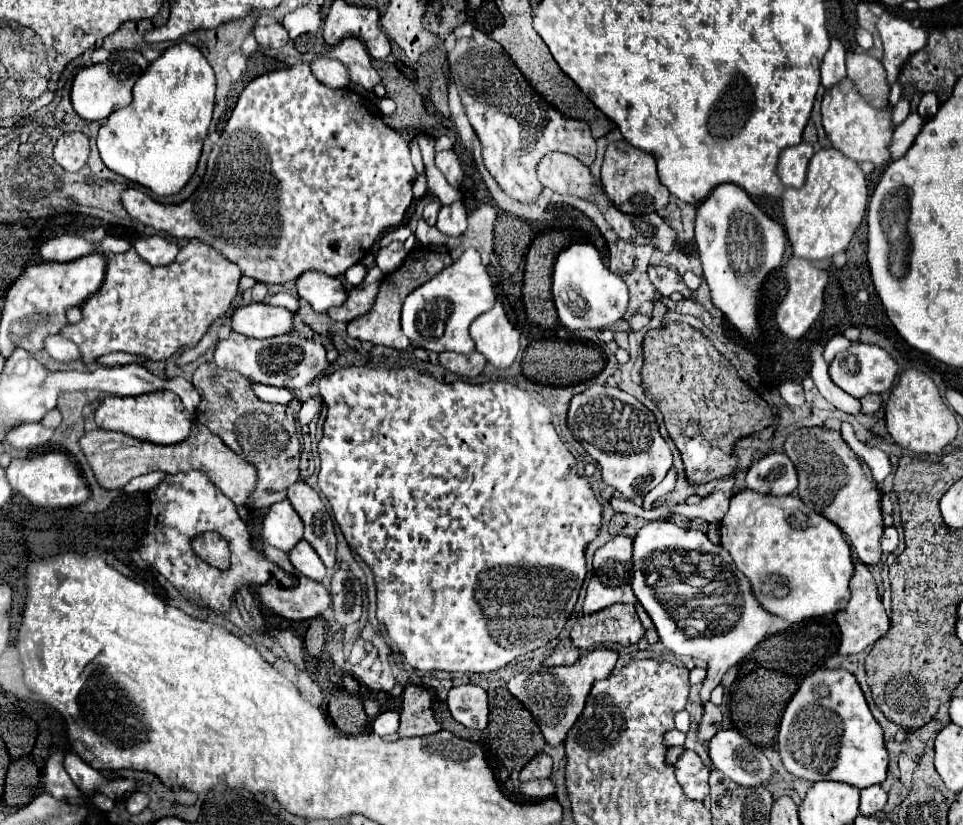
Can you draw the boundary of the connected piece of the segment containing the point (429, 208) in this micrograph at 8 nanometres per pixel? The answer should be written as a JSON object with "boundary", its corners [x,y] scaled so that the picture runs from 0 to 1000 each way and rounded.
{"boundary":[[[445,245],[445,247],[441,250],[441,255],[439,255],[439,264],[441,264],[441,269],[443,269],[445,274],[452,272],[456,255],[458,255],[458,247],[456,247],[456,245]]]}

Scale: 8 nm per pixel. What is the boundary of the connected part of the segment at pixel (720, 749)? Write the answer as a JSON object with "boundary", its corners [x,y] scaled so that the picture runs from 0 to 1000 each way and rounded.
{"boundary":[[[749,885],[736,899],[736,919],[745,933],[767,953],[796,953],[801,924],[765,885]]]}

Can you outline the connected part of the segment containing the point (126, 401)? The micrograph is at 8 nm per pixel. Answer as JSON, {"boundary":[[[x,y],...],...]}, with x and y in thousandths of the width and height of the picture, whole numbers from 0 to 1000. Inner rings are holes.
{"boundary":[[[157,475],[148,480],[111,480],[105,492],[99,499],[99,512],[105,521],[117,521],[128,524],[132,528],[138,528],[142,533],[153,533],[159,538],[186,538],[194,533],[194,526],[198,524],[200,504],[190,495],[190,487],[180,475]]]}

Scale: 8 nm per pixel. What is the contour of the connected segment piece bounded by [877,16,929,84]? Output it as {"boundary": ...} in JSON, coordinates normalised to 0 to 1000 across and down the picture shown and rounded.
{"boundary":[[[915,19],[911,34],[919,58],[915,75],[921,85],[923,102],[927,102],[938,73],[961,58],[965,40],[961,33],[948,33],[946,25],[931,19]]]}

